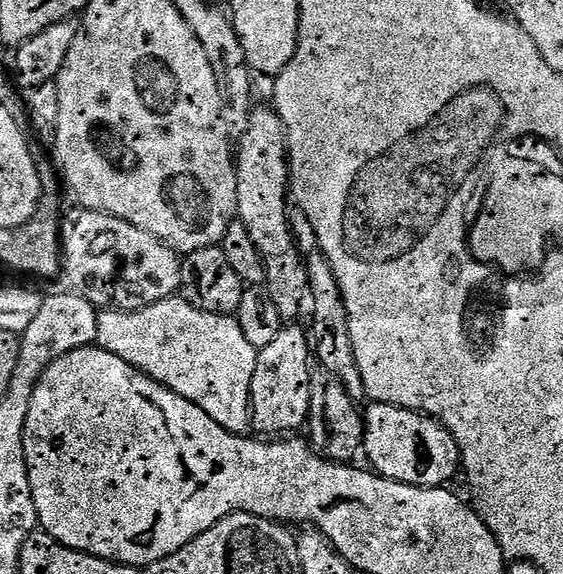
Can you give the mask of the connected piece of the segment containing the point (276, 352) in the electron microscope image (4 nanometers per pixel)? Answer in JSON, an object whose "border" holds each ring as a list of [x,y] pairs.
{"border":[[[286,325],[272,340],[271,344],[259,350],[255,364],[255,376],[251,376],[251,396],[249,409],[251,411],[251,426],[261,436],[289,436],[306,425],[309,415],[313,413],[313,366],[315,370],[315,354],[311,349],[311,338],[308,333],[300,330],[300,325]]]}

